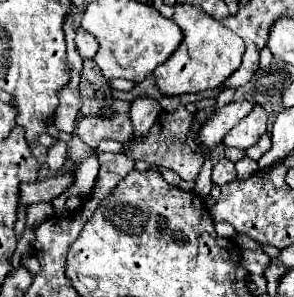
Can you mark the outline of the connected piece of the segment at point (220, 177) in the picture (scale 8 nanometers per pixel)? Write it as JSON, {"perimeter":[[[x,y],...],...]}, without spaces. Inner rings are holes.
{"perimeter":[[[226,157],[220,159],[220,161],[214,165],[214,169],[212,169],[212,183],[218,185],[218,187],[222,187],[222,185],[226,185],[226,183],[230,183],[230,181],[234,181],[234,179],[236,179],[234,163],[228,161]]]}

